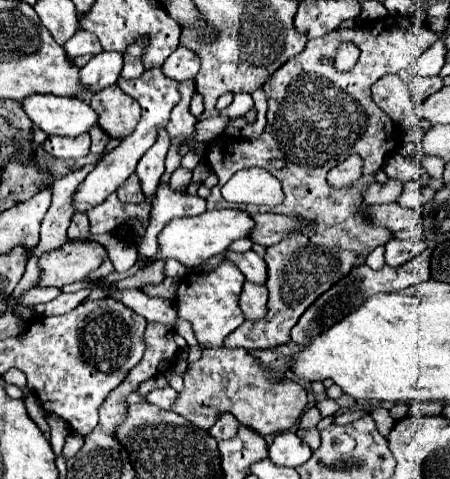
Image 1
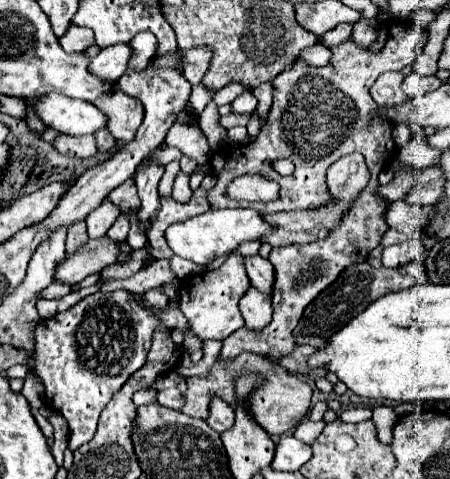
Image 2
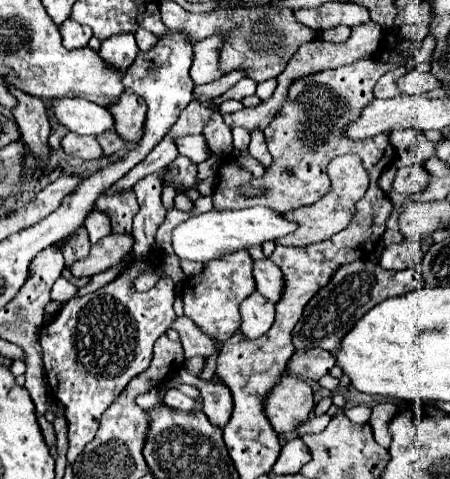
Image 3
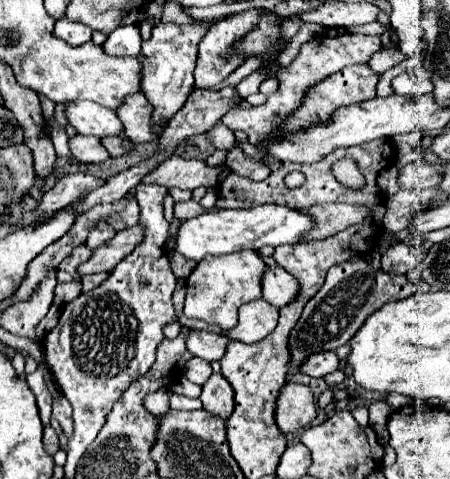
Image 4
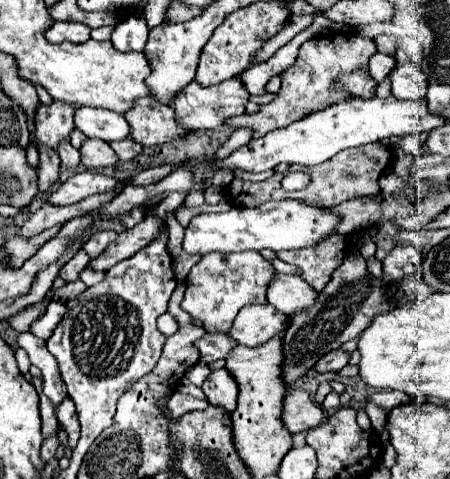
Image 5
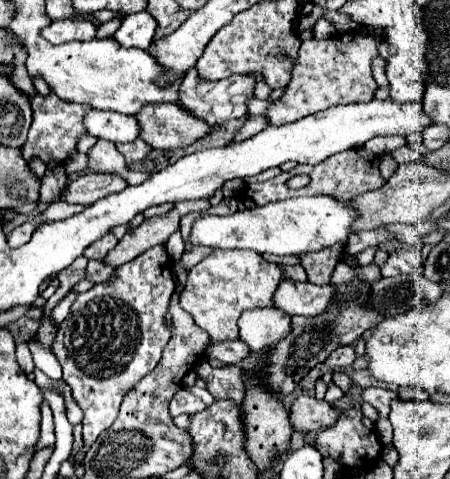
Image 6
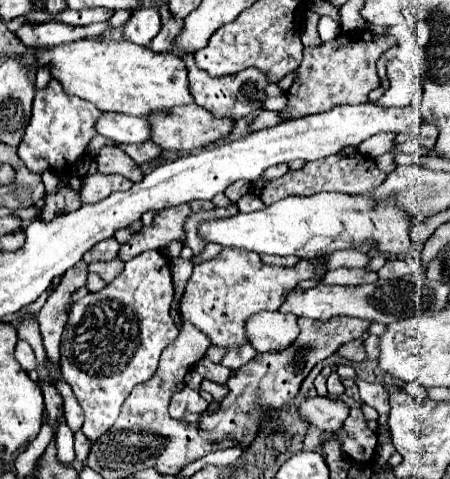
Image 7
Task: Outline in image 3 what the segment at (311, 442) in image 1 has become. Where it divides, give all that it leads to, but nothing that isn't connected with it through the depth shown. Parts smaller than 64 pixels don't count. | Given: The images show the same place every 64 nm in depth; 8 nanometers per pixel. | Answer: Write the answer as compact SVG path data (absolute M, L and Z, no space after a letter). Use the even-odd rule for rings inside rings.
M325 413L320 416L312 416L304 424L301 424L298 428L298 437L301 438L306 434L320 433L330 422L331 417Z

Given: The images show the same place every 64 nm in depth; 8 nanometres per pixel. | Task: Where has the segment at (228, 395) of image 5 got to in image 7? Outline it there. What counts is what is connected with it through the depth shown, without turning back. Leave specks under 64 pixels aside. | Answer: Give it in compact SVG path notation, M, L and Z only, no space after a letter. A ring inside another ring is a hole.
M202 358L202 360L196 364L194 370L196 370L200 376L204 376L206 380L212 380L212 382L218 382L218 384L226 384L226 380L228 380L228 376L230 376L230 372L232 372L232 370L228 370L228 368L222 366L222 364L210 362L208 358Z

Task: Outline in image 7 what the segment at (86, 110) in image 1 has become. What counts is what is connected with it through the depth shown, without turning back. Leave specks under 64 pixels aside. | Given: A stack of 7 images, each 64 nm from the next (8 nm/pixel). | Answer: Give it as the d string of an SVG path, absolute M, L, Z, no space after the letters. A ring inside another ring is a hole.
M106 112L96 122L96 130L98 134L116 140L120 144L144 144L152 140L152 126L148 120L116 112Z

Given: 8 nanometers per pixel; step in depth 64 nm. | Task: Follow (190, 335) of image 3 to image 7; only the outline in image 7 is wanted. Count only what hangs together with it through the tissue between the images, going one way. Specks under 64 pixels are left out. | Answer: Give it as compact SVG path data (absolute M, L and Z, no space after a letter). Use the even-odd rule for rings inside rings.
M246 344L246 346L242 346L242 348L228 348L228 354L224 356L222 364L224 364L226 368L236 370L236 368L242 368L244 364L252 362L256 356L258 356L258 352L256 352L250 344Z

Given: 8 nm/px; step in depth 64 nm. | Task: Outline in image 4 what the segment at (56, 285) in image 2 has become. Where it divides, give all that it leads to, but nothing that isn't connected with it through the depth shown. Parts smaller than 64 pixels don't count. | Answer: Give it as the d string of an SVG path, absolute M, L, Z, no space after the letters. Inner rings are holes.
M62 282L54 290L54 304L64 306L82 294L82 282Z

